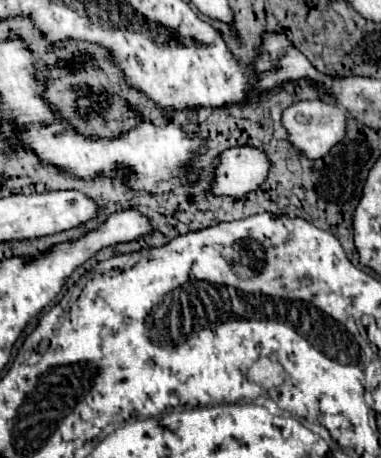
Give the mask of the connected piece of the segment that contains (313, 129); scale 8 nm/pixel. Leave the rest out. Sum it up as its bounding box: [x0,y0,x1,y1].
[282,100,348,158]

